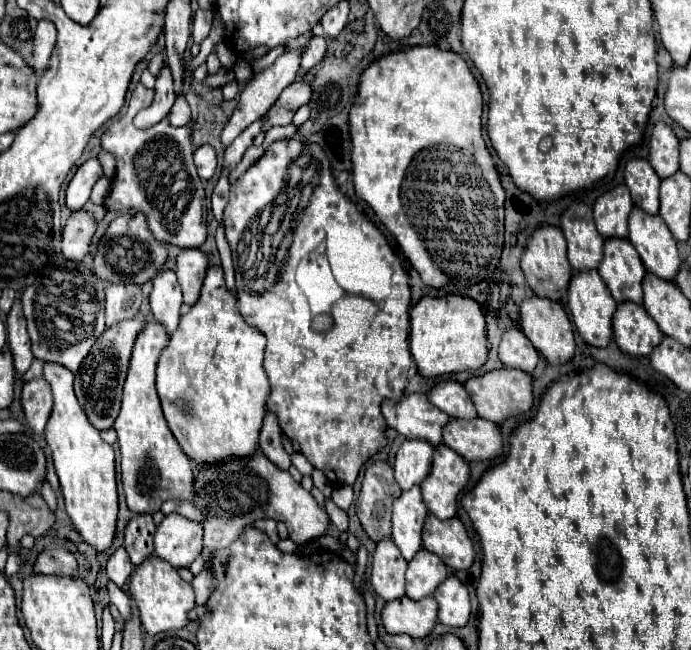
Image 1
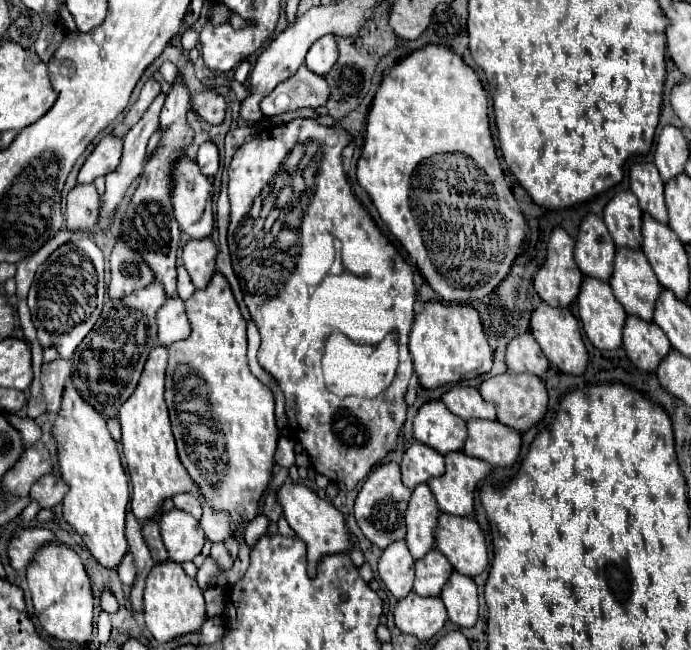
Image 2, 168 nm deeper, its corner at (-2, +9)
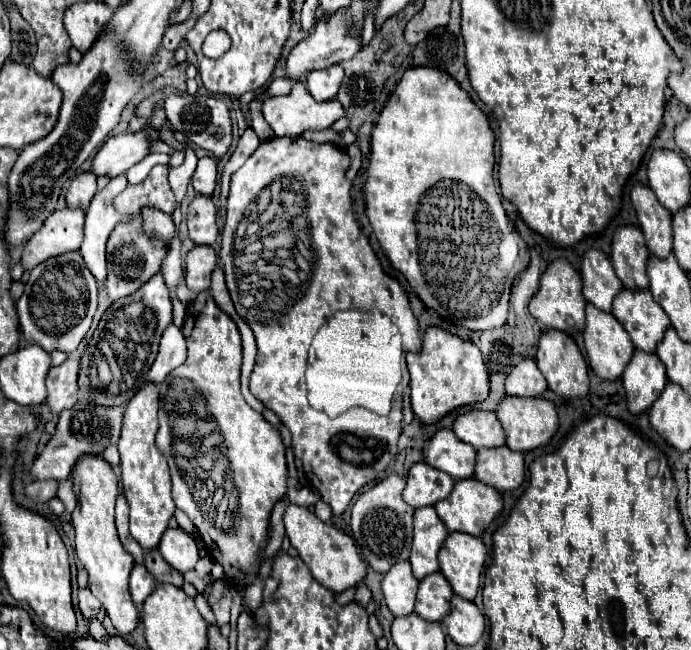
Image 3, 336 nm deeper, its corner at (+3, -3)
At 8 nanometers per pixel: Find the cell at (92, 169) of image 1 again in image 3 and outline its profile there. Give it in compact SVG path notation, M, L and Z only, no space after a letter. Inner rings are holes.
M125 132L119 136L111 136L91 162L91 172L97 178L99 176L115 178L127 172L133 164L141 162L147 154L149 154L149 138L145 136L145 132L135 134Z

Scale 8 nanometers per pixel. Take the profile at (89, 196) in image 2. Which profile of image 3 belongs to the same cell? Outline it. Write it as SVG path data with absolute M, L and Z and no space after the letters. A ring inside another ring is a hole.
M91 172L79 174L79 176L71 182L71 186L69 186L67 194L65 194L67 208L87 210L89 204L91 204L91 200L93 200L93 196L95 196L95 192L97 192L95 180L97 180L97 178L95 178Z

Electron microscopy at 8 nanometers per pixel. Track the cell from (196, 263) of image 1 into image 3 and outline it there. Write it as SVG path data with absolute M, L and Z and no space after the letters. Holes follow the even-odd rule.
M195 246L185 256L185 282L193 292L203 292L211 284L211 272L217 266L217 256L211 246Z

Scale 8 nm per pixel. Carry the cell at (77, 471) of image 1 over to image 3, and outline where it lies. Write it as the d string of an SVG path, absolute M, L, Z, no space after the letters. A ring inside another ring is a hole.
M85 454L79 456L71 472L73 492L77 494L77 506L71 514L75 528L75 552L89 572L89 588L101 600L107 616L119 634L129 634L137 626L139 612L129 594L129 572L133 568L133 556L125 552L115 528L115 502L119 496L119 482L111 464L103 456Z

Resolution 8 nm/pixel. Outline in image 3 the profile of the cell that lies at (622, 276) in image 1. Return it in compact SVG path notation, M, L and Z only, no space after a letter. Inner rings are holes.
M623 286L621 296L613 300L613 316L627 330L635 348L645 352L655 352L657 342L669 326L669 318L649 290L631 290Z

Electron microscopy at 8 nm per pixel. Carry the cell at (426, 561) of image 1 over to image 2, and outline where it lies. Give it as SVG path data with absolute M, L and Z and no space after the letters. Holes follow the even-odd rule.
M438 550L428 552L422 560L416 562L416 580L414 592L418 596L440 596L442 586L452 574L452 566Z

